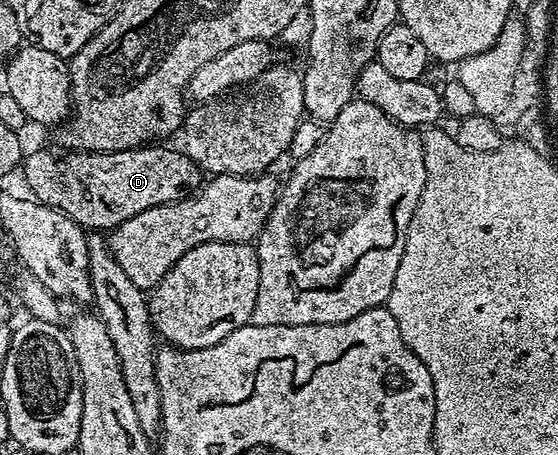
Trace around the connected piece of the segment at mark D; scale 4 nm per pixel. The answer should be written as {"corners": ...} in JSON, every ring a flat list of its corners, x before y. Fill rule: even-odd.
{"corners":[[145,145,132,147,129,151,74,151,68,149,61,153,59,150,56,150,57,152,29,150,22,160,24,183,32,190,29,191,31,198,36,199,39,203,45,203,66,213,82,228,91,229,96,233,108,233,118,225,122,225,122,221,130,221,130,217,146,209,176,203,200,190,202,186,200,166,189,155,185,155,183,150,171,151,170,148,164,146,168,145]]}

